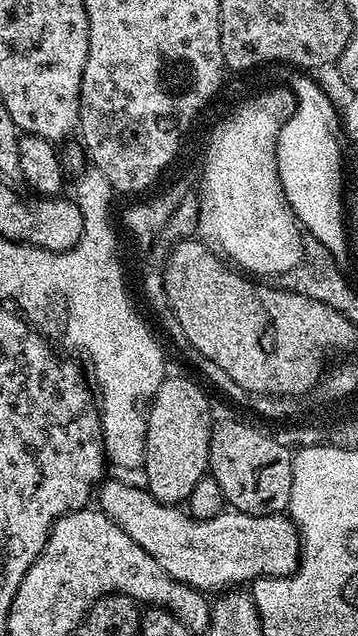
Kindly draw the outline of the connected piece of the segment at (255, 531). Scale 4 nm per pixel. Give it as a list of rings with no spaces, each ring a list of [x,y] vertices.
[[[108,481],[99,483],[98,509],[114,520],[138,548],[150,552],[171,578],[196,590],[208,586],[238,588],[244,578],[284,578],[300,563],[300,533],[287,513],[221,512],[210,520],[193,518],[179,505],[159,502],[143,485],[132,490],[128,482]]]

